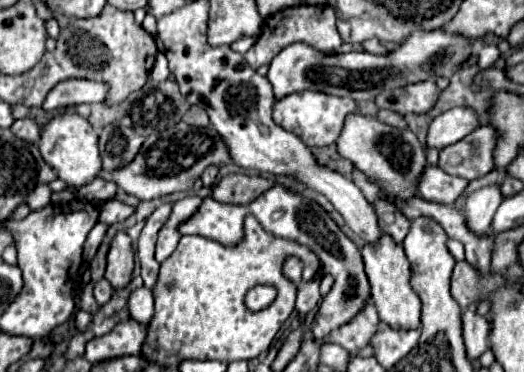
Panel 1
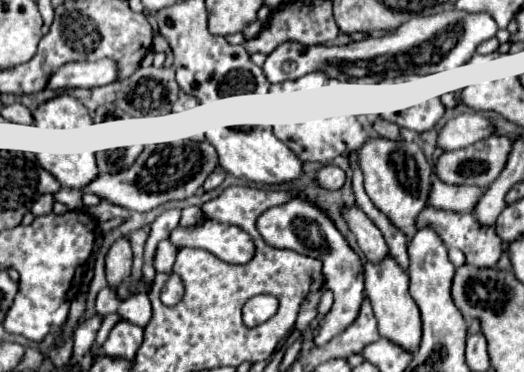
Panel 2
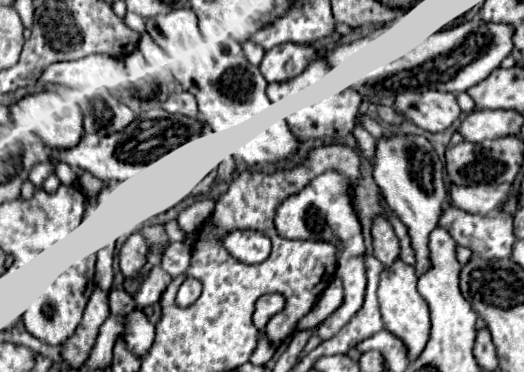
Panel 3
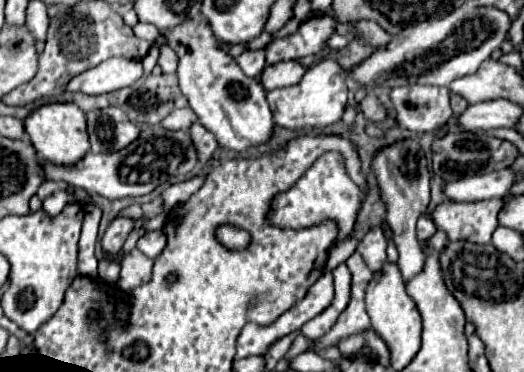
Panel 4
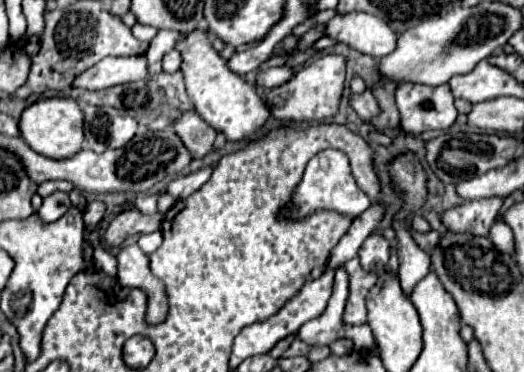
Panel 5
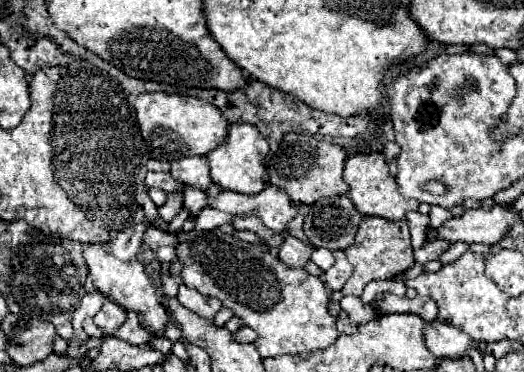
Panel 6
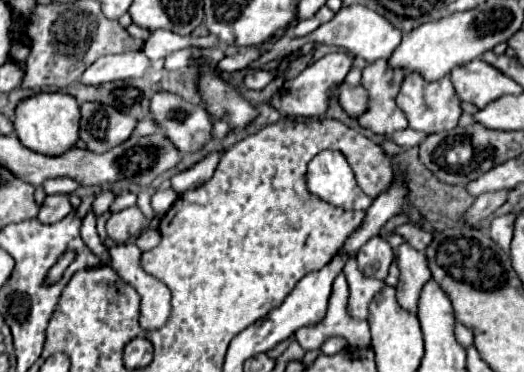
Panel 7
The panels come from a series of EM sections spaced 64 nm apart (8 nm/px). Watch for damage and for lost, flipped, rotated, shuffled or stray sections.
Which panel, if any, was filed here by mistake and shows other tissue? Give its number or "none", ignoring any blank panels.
6

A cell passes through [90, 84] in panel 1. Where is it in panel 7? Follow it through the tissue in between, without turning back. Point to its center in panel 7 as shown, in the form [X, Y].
[114, 67]

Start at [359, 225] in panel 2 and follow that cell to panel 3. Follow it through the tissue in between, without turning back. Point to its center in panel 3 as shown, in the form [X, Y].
[387, 247]

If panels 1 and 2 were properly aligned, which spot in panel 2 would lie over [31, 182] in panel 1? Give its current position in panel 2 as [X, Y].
[32, 192]

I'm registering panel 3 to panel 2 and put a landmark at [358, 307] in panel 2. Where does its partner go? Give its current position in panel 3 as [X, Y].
[367, 299]

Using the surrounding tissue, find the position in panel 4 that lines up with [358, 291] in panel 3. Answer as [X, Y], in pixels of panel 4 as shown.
[347, 288]

